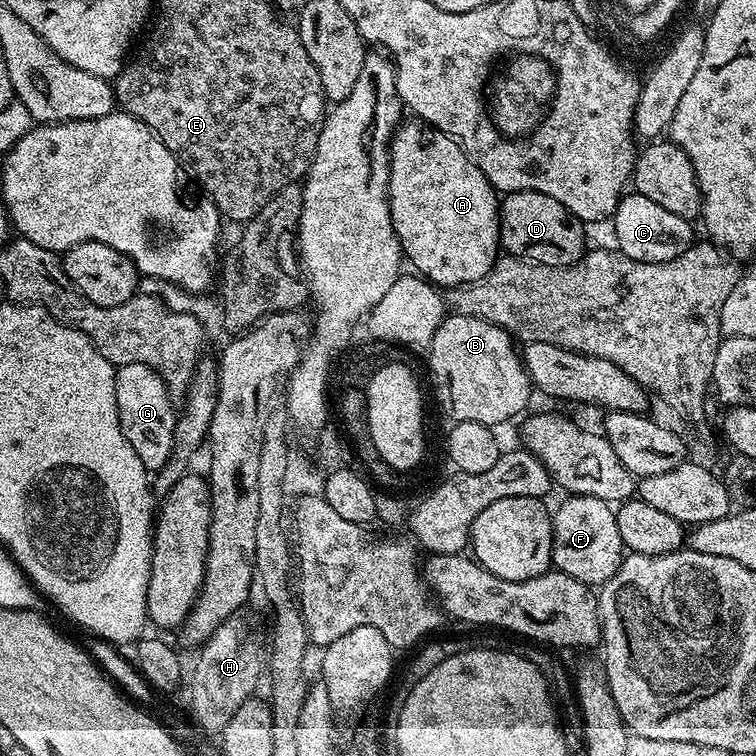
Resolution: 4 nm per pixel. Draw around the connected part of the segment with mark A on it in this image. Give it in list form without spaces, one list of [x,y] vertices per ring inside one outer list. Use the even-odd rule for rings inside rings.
[[[408,118],[392,135],[388,162],[388,205],[394,222],[394,234],[400,243],[403,259],[413,264],[415,271],[429,284],[441,289],[469,284],[495,266],[501,255],[500,200],[492,183],[474,166],[474,162],[445,132],[419,118]]]

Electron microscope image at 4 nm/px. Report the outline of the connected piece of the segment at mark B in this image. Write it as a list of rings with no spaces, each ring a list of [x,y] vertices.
[[[445,315],[444,321],[434,330],[434,338],[426,345],[428,352],[428,372],[436,387],[436,400],[446,415],[453,421],[482,422],[489,426],[504,424],[512,420],[534,396],[532,380],[524,368],[521,353],[514,343],[514,337],[505,328],[473,316]]]

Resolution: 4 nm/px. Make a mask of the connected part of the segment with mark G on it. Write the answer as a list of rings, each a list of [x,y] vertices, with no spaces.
[[[122,364],[116,368],[116,401],[118,402],[118,422],[122,426],[122,434],[126,434],[126,442],[134,446],[134,454],[142,458],[145,468],[155,470],[171,458],[174,446],[174,426],[177,409],[172,409],[172,396],[167,384],[150,366],[141,364]]]

